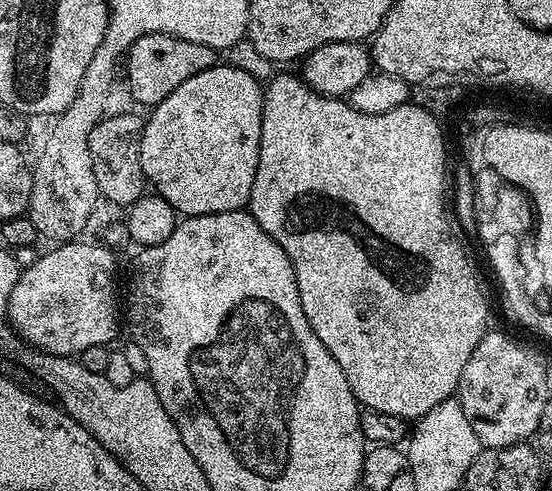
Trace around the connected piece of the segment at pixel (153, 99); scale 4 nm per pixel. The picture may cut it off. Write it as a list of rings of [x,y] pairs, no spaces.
[[[157,33],[138,37],[132,43],[130,52],[124,58],[124,81],[130,88],[130,97],[145,107],[160,104],[180,83],[192,79],[192,75],[200,75],[200,71],[208,71],[219,64],[220,57],[212,47],[204,47],[200,43],[188,43],[188,39],[176,39],[172,35]]]

